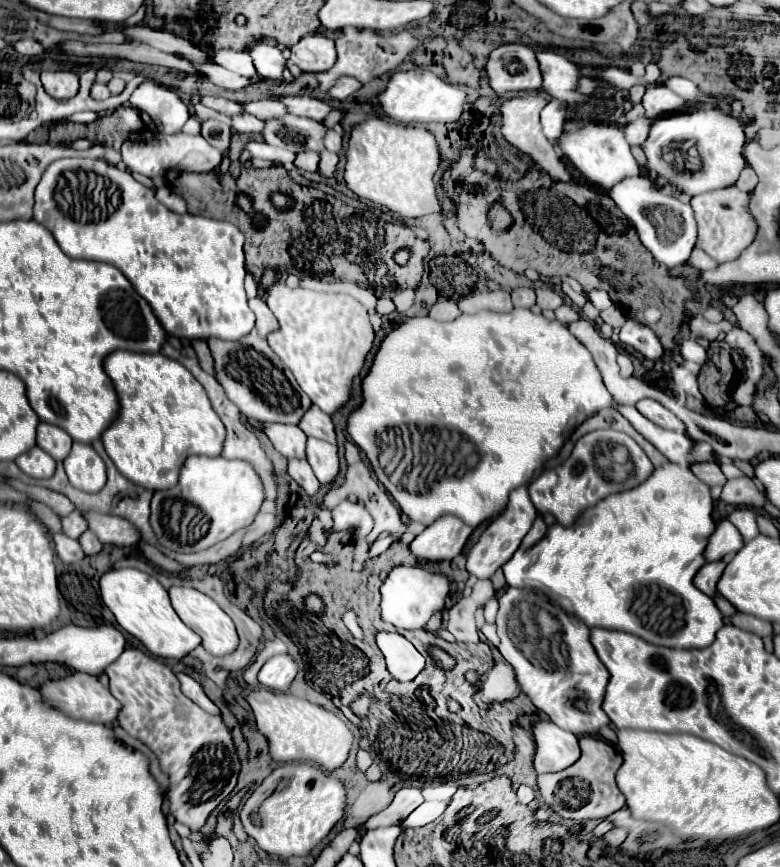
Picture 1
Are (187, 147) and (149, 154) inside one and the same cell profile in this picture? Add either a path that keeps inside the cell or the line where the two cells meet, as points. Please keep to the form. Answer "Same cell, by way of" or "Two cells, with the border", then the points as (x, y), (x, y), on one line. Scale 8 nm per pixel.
Same cell, by way of (168, 153)

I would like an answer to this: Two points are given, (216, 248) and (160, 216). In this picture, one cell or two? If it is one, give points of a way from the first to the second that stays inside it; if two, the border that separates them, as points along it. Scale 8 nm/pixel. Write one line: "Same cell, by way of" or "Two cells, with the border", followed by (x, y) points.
Same cell, by way of (211, 237), (175, 236)

